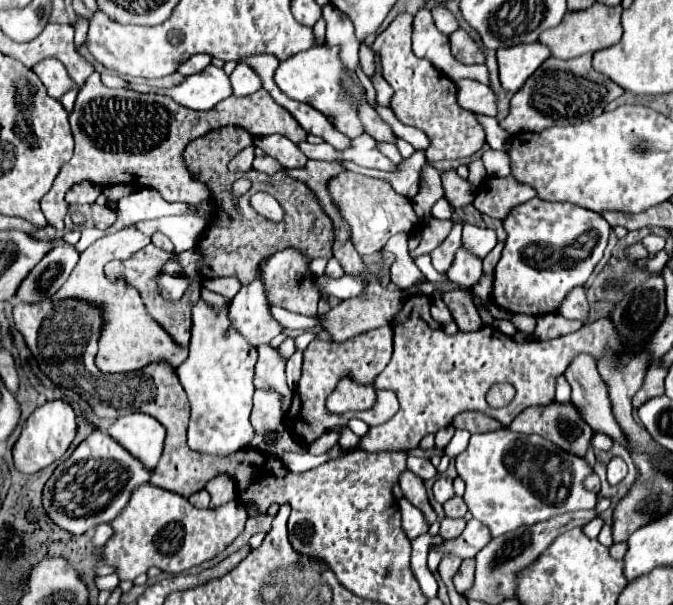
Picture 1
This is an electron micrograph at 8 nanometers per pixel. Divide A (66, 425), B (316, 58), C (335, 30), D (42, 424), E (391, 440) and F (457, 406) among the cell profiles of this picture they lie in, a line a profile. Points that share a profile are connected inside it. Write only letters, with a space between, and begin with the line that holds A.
A D
B
C
E F

